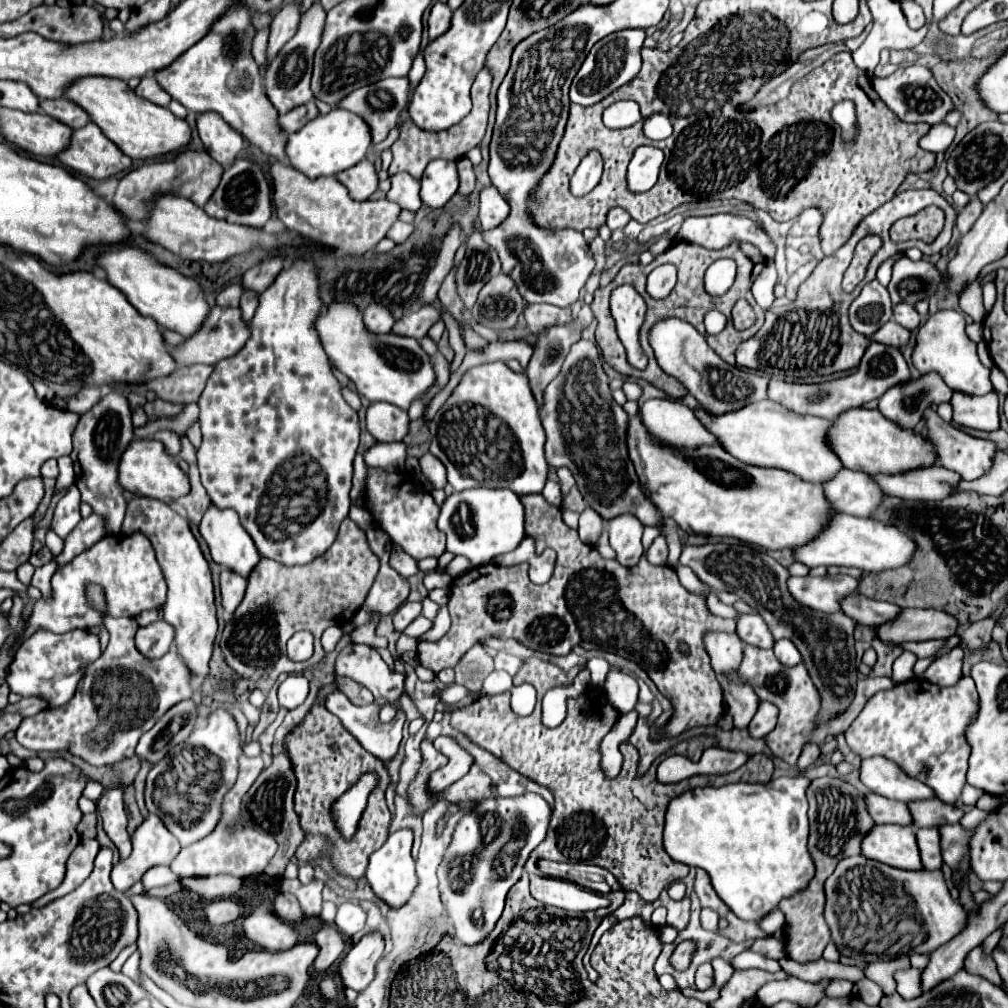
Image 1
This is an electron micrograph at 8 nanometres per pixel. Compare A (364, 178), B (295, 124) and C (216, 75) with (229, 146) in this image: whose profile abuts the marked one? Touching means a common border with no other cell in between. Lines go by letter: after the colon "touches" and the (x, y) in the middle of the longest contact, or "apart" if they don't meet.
A: apart
B: apart
C: touches (226, 122)

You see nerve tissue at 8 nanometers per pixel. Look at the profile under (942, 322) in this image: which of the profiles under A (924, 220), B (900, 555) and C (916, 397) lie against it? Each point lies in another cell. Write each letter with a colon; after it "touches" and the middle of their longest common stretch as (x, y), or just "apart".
A: apart
B: apart
C: touches (941, 377)

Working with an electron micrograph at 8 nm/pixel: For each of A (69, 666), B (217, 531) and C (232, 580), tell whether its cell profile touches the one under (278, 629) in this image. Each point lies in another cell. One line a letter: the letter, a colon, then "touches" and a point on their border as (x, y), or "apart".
A: apart
B: touches (254, 568)
C: touches (243, 594)

